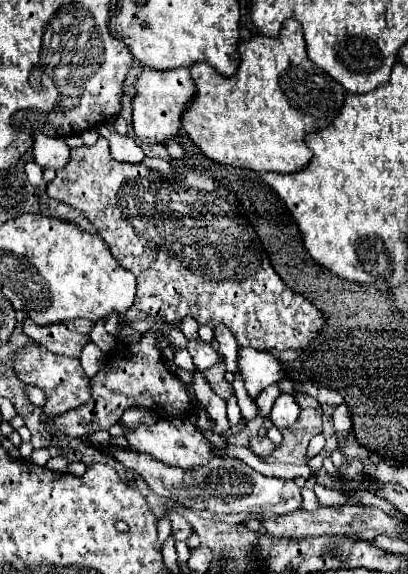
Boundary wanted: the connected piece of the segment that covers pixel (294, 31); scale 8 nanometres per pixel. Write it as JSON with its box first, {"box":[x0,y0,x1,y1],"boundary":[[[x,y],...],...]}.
{"box":[183,19,347,173],"boundary":[[[295,19],[283,23],[279,37],[251,37],[249,41],[241,43],[239,53],[241,65],[233,77],[223,77],[221,73],[211,71],[207,63],[197,63],[191,67],[197,97],[183,115],[183,131],[205,157],[221,165],[275,173],[297,173],[305,169],[313,157],[305,137],[309,133],[319,133],[335,121],[347,95],[345,89],[307,57],[303,29]]]}

